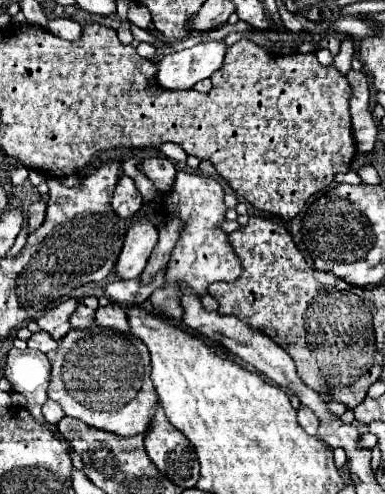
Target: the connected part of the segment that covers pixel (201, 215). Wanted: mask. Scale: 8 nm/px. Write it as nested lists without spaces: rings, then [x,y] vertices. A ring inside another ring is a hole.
[[[180,171],[176,175],[174,189],[164,195],[164,209],[170,217],[180,217],[184,223],[184,233],[178,239],[172,259],[166,271],[166,287],[156,289],[152,295],[152,305],[162,311],[162,317],[180,321],[182,307],[178,305],[178,287],[176,285],[192,285],[198,295],[204,295],[208,285],[214,281],[234,281],[242,271],[230,243],[228,235],[220,231],[216,225],[224,221],[224,191],[216,179],[202,177],[196,173]]]

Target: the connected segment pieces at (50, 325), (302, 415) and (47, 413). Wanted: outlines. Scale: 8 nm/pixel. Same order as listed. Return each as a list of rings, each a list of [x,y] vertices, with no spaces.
[[[68,299],[64,303],[60,303],[54,309],[48,309],[36,323],[40,325],[42,331],[46,331],[52,339],[62,339],[72,327],[70,327],[70,315],[74,313],[74,309],[78,307],[76,299]]]
[[[304,407],[298,409],[298,423],[304,427],[304,431],[306,431],[308,435],[316,435],[318,417],[316,417],[310,409],[304,409]]]
[[[48,399],[48,401],[42,405],[42,415],[44,415],[44,419],[46,419],[48,423],[56,425],[56,423],[64,417],[64,411],[60,409],[58,403],[54,403],[52,399]]]

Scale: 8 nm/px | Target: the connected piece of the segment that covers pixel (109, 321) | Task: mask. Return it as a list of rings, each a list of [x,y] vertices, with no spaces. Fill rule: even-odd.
[[[110,303],[106,307],[98,307],[96,315],[94,315],[94,321],[100,325],[100,327],[110,327],[110,329],[118,329],[122,333],[126,333],[130,327],[128,327],[128,321],[126,321],[126,313],[122,311],[122,307]]]

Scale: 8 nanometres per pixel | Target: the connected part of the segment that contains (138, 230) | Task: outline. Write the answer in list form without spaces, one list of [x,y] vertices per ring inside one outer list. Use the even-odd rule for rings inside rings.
[[[142,217],[136,219],[126,233],[124,249],[122,249],[118,263],[116,263],[118,277],[120,279],[140,277],[156,241],[158,241],[156,227],[148,219],[142,219]]]

